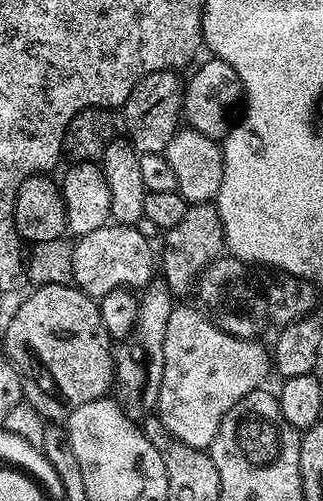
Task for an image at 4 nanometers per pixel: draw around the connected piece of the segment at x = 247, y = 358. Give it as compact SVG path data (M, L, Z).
M178 303L171 310L171 318L167 318L167 334L163 334L163 382L159 390L159 398L157 399L156 415L160 416L163 426L169 431L170 437L178 444L186 444L192 448L208 449L210 442L215 438L215 434L219 430L219 422L223 422L223 418L227 414L227 410L231 410L231 406L235 406L247 394L258 391L262 387L261 384L265 380L265 375L271 372L271 356L261 344L257 344L256 339L244 340L238 336L232 336L230 332L224 332L216 323L213 324L200 312L197 308L188 308L187 305Z

